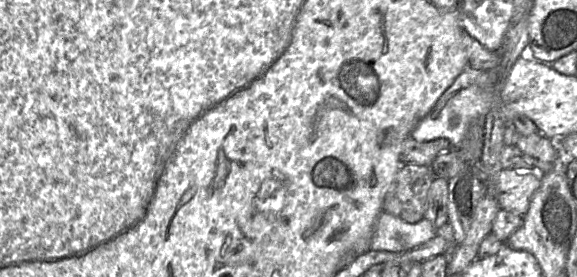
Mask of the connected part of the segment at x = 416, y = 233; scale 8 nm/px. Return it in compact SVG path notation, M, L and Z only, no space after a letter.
M383 211L377 220L371 249L402 252L415 248L435 236L439 236L437 230L425 218L416 223L409 223Z

